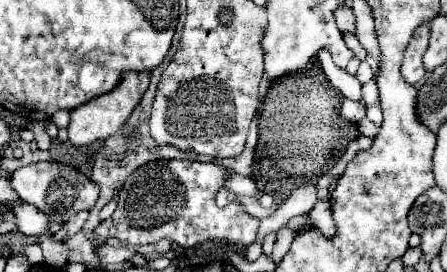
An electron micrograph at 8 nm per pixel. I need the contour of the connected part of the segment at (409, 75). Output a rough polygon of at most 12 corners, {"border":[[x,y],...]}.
{"border":[[430,23],[414,33],[404,51],[402,77],[418,85],[426,77],[422,55],[428,47]]}

